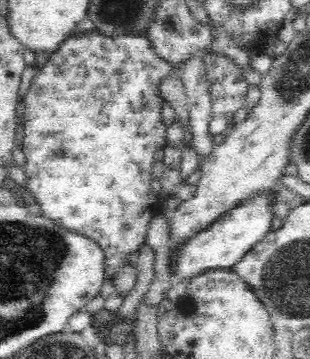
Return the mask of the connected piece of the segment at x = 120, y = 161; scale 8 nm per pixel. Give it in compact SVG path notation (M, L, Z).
M94 29L90 32L81 32L73 37L68 37L60 46L49 53L49 59L39 68L36 76L32 79L28 92L23 95L25 103L25 114L22 119L24 128L24 139L22 146L24 153L23 171L26 174L27 190L32 193L36 201L38 213L44 218L56 222L59 226L69 229L72 232L81 233L83 236L94 240L105 254L105 278L112 279L121 266L126 265L128 254L138 252L138 249L145 244L150 220L161 211L163 197L157 197L151 188L152 167L154 163L154 152L160 149L166 142L166 127L160 115L160 108L163 99L158 95L160 79L171 68L162 62L149 47L145 36L140 33L122 33L119 35L104 35Z

